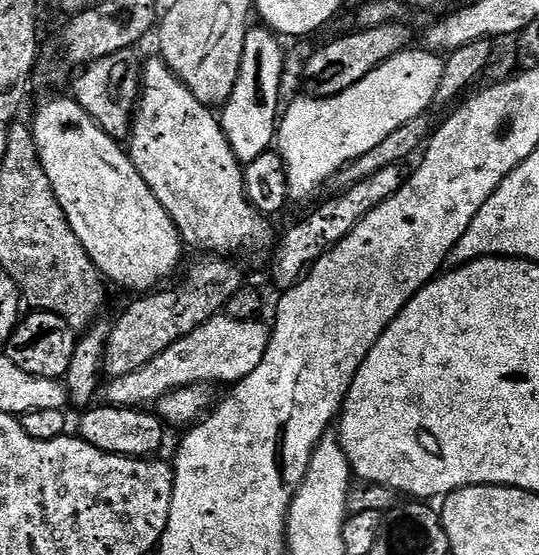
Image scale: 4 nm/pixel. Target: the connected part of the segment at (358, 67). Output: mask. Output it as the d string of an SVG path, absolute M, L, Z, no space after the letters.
M403 21L391 22L378 28L369 30L352 30L325 46L320 46L308 58L304 66L304 90L305 95L314 98L329 98L335 94L346 92L346 88L354 88L358 80L370 76L374 68L378 68L386 60L390 60L395 54L401 54L403 50L413 45L412 34L404 27Z

